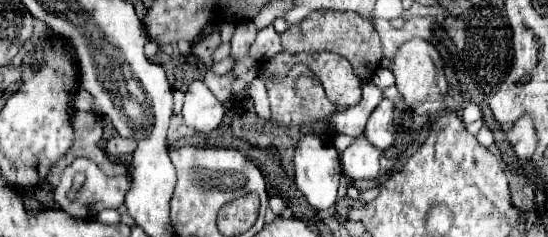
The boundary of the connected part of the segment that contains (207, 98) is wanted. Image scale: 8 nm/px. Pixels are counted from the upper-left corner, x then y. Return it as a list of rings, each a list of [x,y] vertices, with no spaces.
[[[193,81],[185,93],[185,103],[181,109],[183,123],[197,133],[211,133],[223,119],[221,101],[209,91],[203,81]]]

